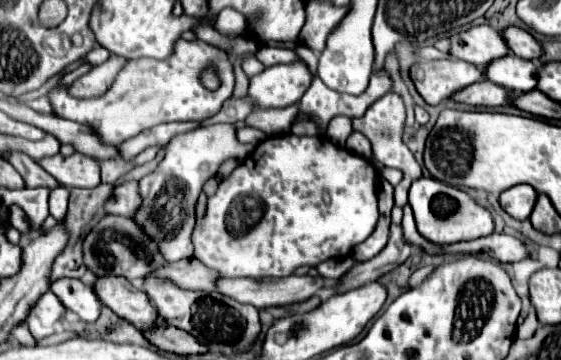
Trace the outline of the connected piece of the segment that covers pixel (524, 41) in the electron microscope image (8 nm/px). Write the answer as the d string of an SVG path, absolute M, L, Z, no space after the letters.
M509 26L503 30L503 38L505 38L505 44L507 48L511 50L511 54L519 56L519 58L525 58L525 60L533 60L533 58L539 58L541 56L541 46L535 42L535 38L523 30L523 28L517 28L517 26Z

